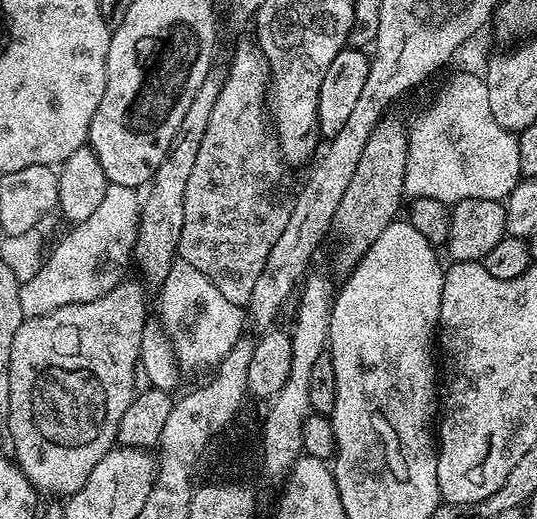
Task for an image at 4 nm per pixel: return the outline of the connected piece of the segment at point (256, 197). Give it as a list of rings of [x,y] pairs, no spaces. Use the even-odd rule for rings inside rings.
[[[253,41],[240,43],[230,58],[230,67],[224,70],[220,96],[216,96],[212,116],[208,116],[208,128],[184,188],[184,229],[180,232],[177,257],[204,272],[220,288],[224,300],[232,300],[240,307],[249,303],[252,288],[260,272],[264,272],[264,264],[268,264],[268,252],[272,252],[272,244],[276,244],[284,224],[288,224],[288,216],[292,216],[296,197],[295,171],[282,155],[278,135],[268,117],[269,84],[270,65],[261,50]]]

